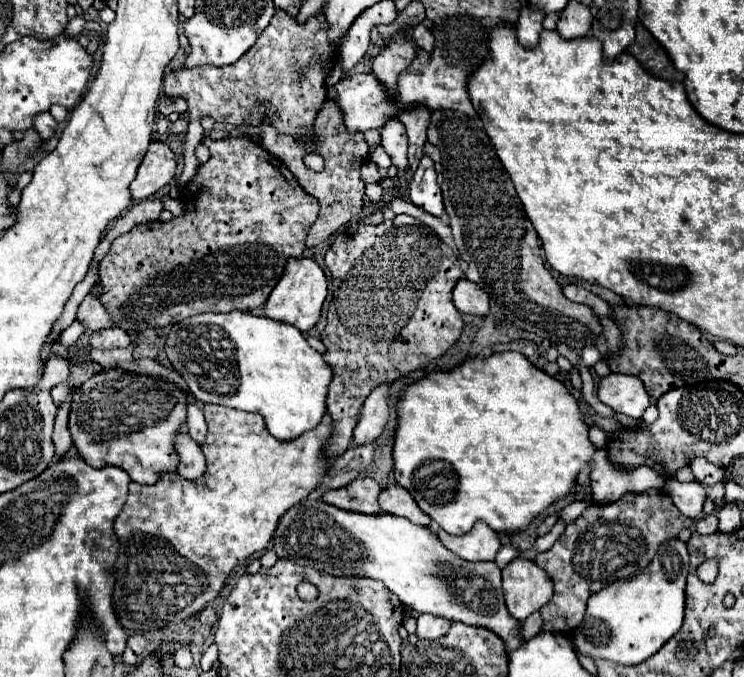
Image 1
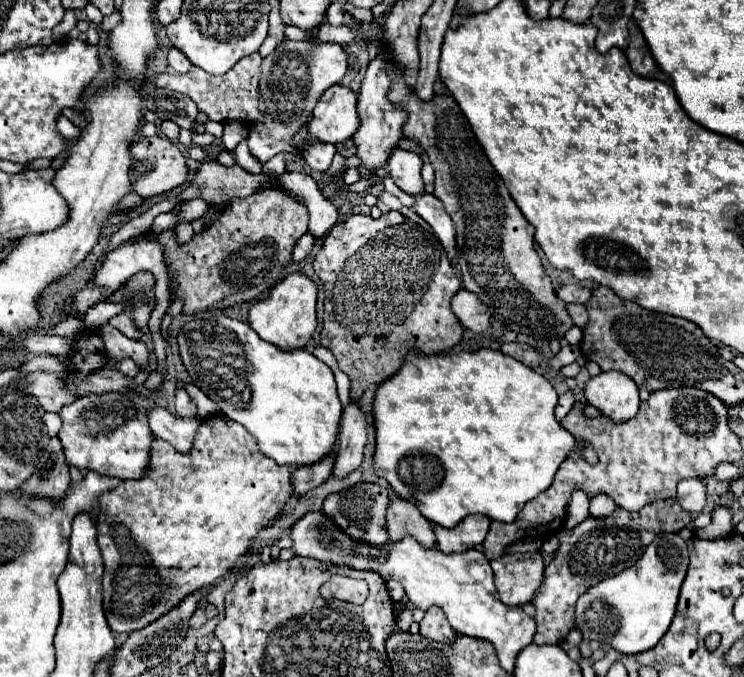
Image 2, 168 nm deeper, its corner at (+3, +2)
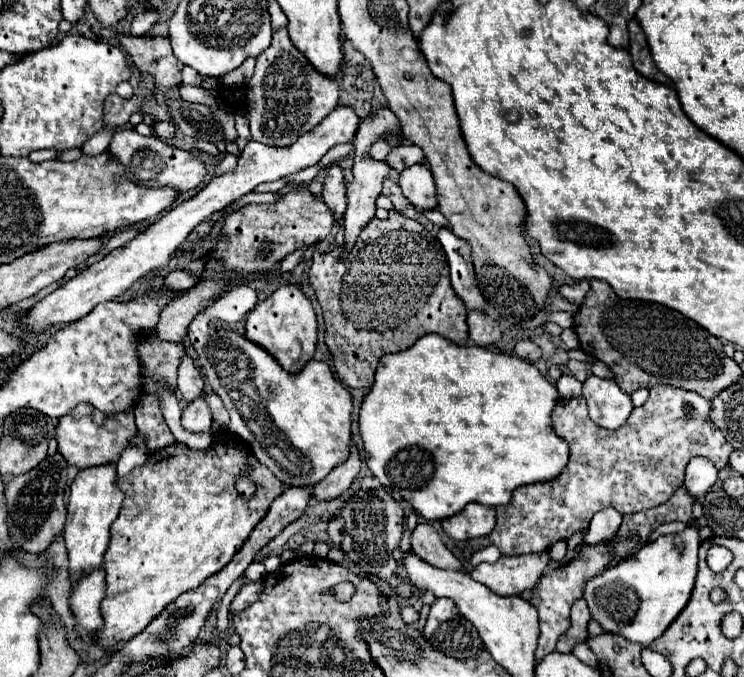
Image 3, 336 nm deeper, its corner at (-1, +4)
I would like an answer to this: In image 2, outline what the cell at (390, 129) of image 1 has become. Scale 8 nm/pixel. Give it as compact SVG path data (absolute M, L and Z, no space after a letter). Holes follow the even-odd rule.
M395 148L387 160L387 168L389 168L389 176L393 178L393 182L405 190L411 196L423 194L425 186L421 180L421 158L415 152L407 152L403 148Z

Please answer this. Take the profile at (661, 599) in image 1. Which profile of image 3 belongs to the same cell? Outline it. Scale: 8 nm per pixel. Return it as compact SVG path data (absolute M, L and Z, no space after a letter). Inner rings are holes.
M687 526L687 530L677 536L659 536L655 542L645 544L635 556L591 578L583 588L583 598L589 604L591 616L605 632L621 634L631 642L649 646L667 630L691 598L697 576L699 544L699 530Z

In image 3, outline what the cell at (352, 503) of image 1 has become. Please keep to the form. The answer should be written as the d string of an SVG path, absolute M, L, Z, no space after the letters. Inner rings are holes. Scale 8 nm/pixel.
M379 488L373 492L359 492L355 498L351 498L341 508L339 518L329 522L327 534L329 542L335 548L343 550L345 556L353 564L357 564L367 576L387 584L395 596L409 598L413 596L413 586L397 574L397 560L393 556L403 536L403 522L405 522L405 512L399 506L399 502L393 500L393 496L385 488Z

